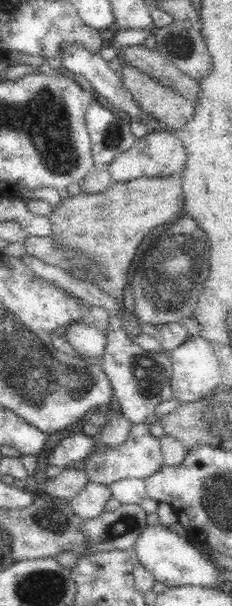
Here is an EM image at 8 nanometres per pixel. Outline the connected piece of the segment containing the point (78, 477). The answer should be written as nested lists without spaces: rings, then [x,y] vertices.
[[[79,465],[63,468],[59,475],[46,480],[43,494],[69,500],[78,495],[88,482],[88,476]]]

